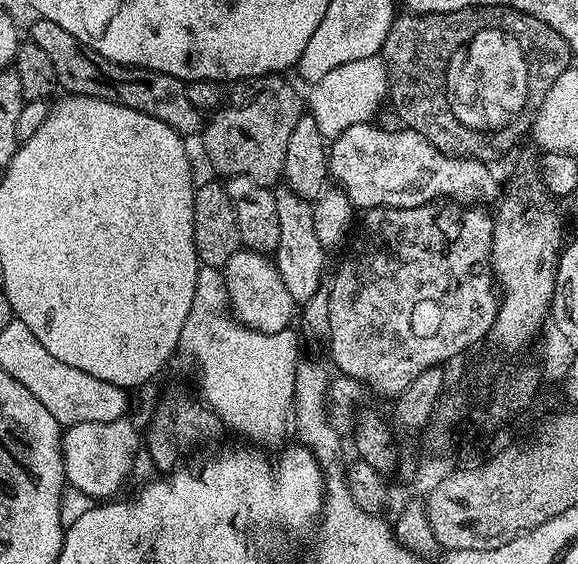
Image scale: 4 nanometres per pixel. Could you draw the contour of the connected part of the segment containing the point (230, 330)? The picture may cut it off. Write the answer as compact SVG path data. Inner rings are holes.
M201 265L198 284L195 286L190 313L179 333L179 344L196 346L200 362L204 362L204 370L198 377L202 388L201 397L208 408L215 411L217 418L228 427L262 443L276 444L291 429L295 406L294 378L297 375L297 364L301 361L300 340L295 329L279 330L276 333L262 333L261 330L250 329L237 319L230 324L222 318L222 308L218 304L218 290L225 286L223 271L219 267Z

